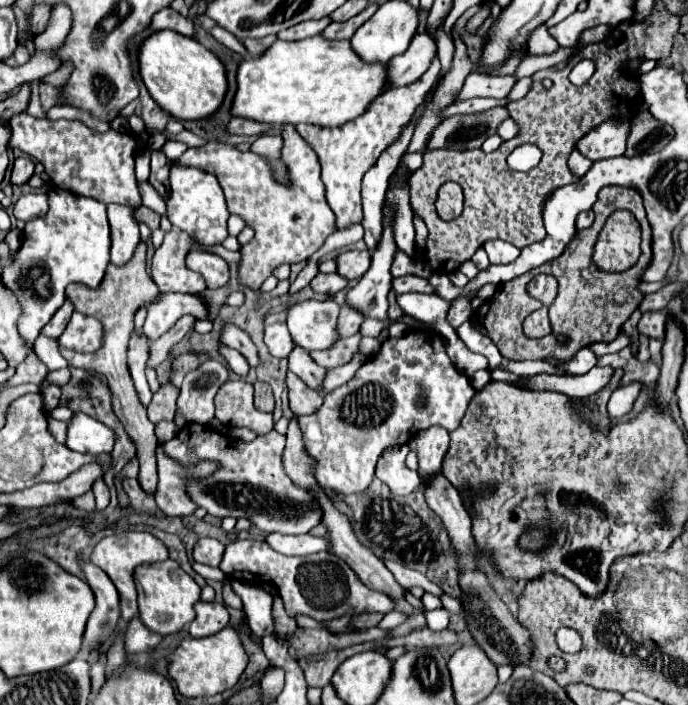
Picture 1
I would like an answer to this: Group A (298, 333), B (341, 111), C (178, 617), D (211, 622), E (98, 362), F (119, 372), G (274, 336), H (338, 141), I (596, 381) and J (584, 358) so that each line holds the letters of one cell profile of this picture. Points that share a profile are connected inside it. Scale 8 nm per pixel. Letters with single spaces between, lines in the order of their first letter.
A
B
C
D
E F
G
H
I
J

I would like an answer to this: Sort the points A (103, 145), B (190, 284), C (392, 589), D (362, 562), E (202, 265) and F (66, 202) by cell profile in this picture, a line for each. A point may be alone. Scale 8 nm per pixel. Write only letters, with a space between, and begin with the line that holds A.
A
B
C D
E
F

